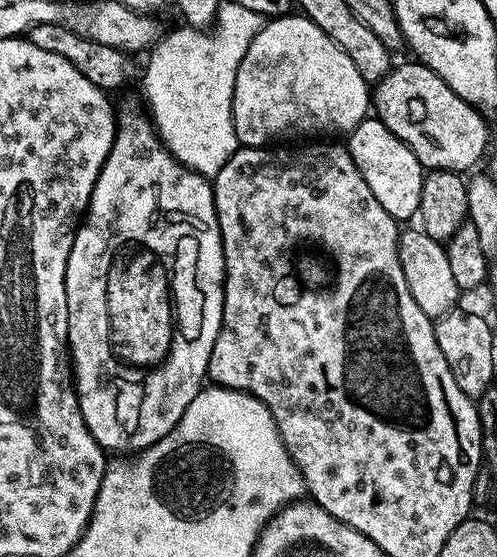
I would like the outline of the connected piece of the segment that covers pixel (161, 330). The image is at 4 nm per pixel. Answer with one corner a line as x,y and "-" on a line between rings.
145,113
122,114
116,118
116,133
114,143
104,160
104,168
100,168
100,176
94,185
90,197
88,213
79,225
74,236
72,252
68,256
66,269
66,307
68,308
68,354
72,359
72,378
76,383
78,403
90,429
90,435
103,451
122,450
118,452
141,452
156,444
184,416
188,404
203,389
208,375
206,369
212,356
212,344
216,344
216,336
222,327
222,291
226,265
222,255
222,237
218,227
218,217
214,207
214,187
208,181
207,175
197,174
183,162
177,162
170,151
158,137
154,123

